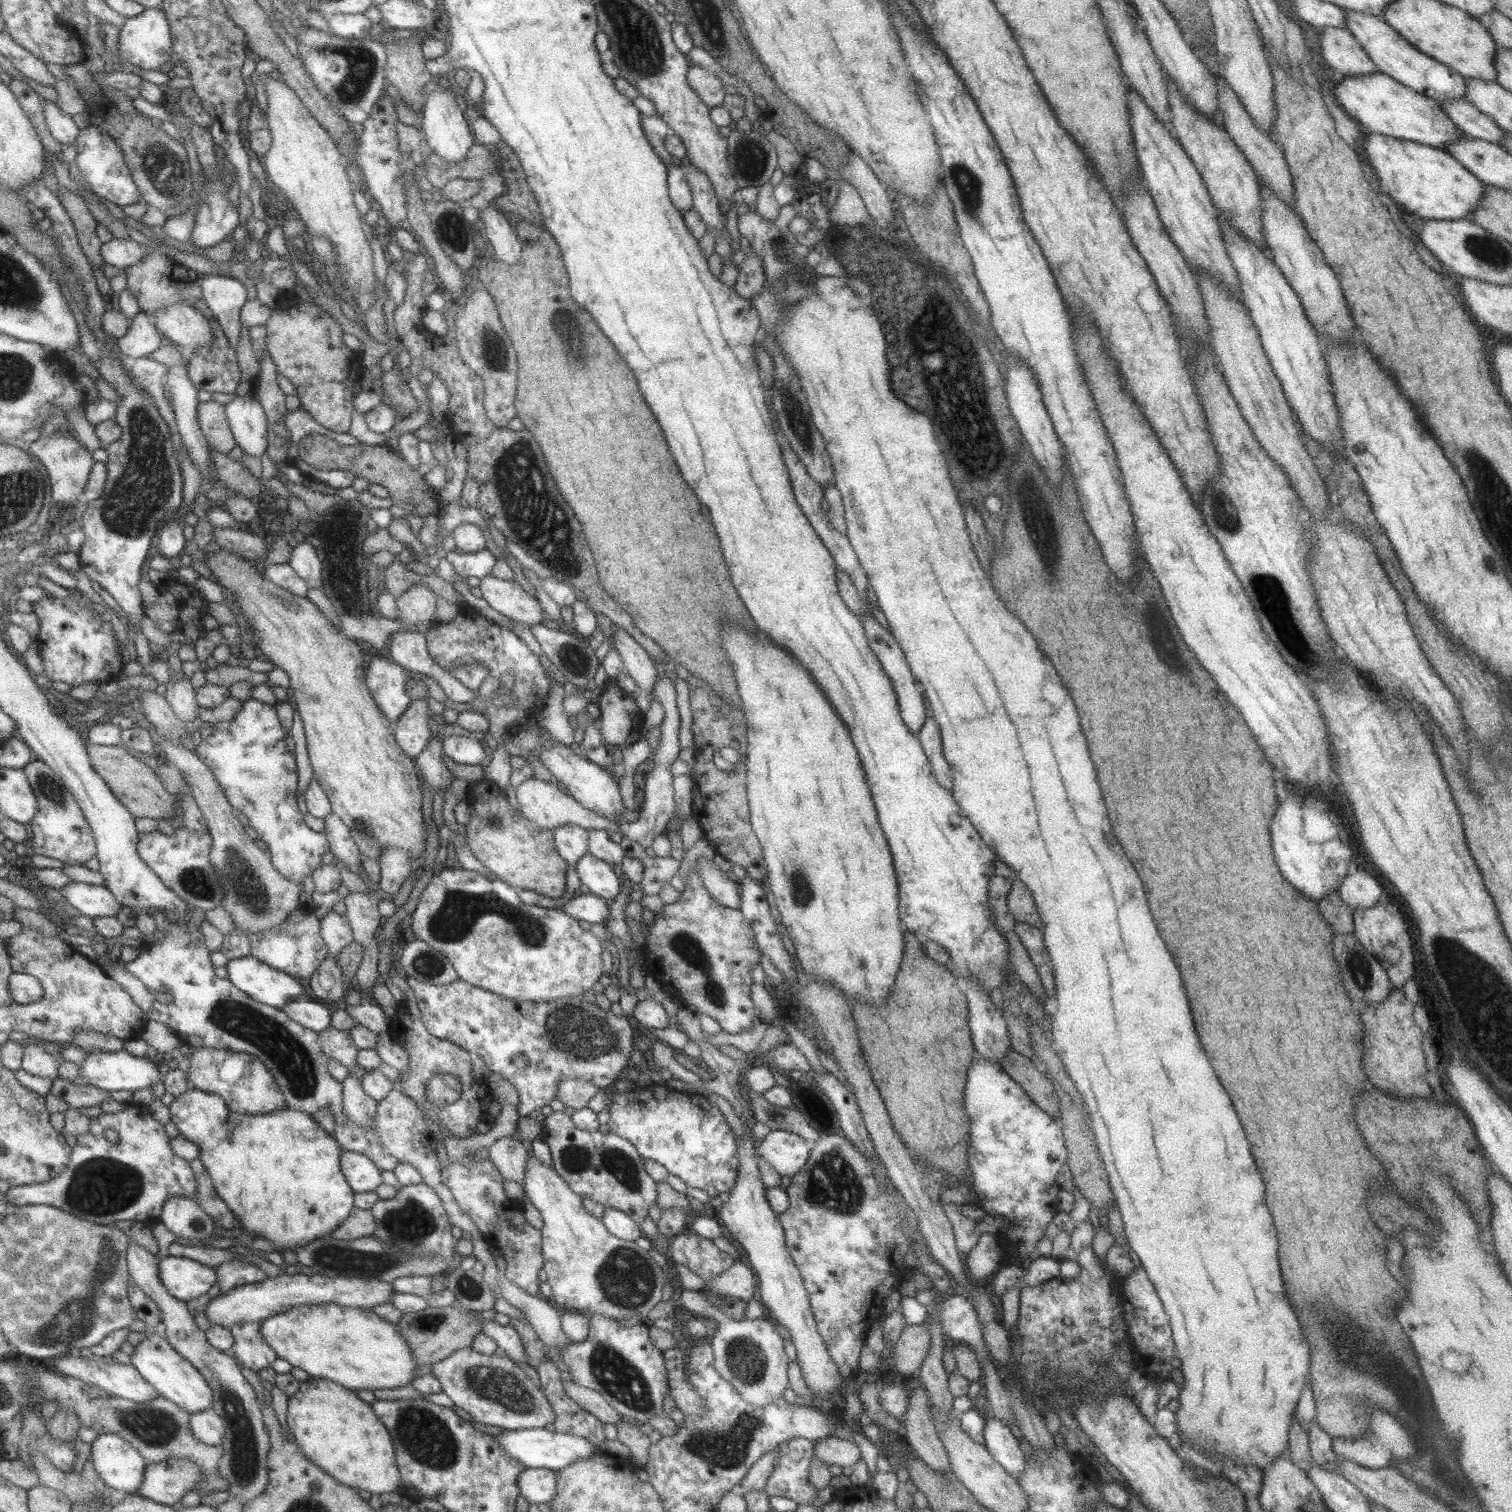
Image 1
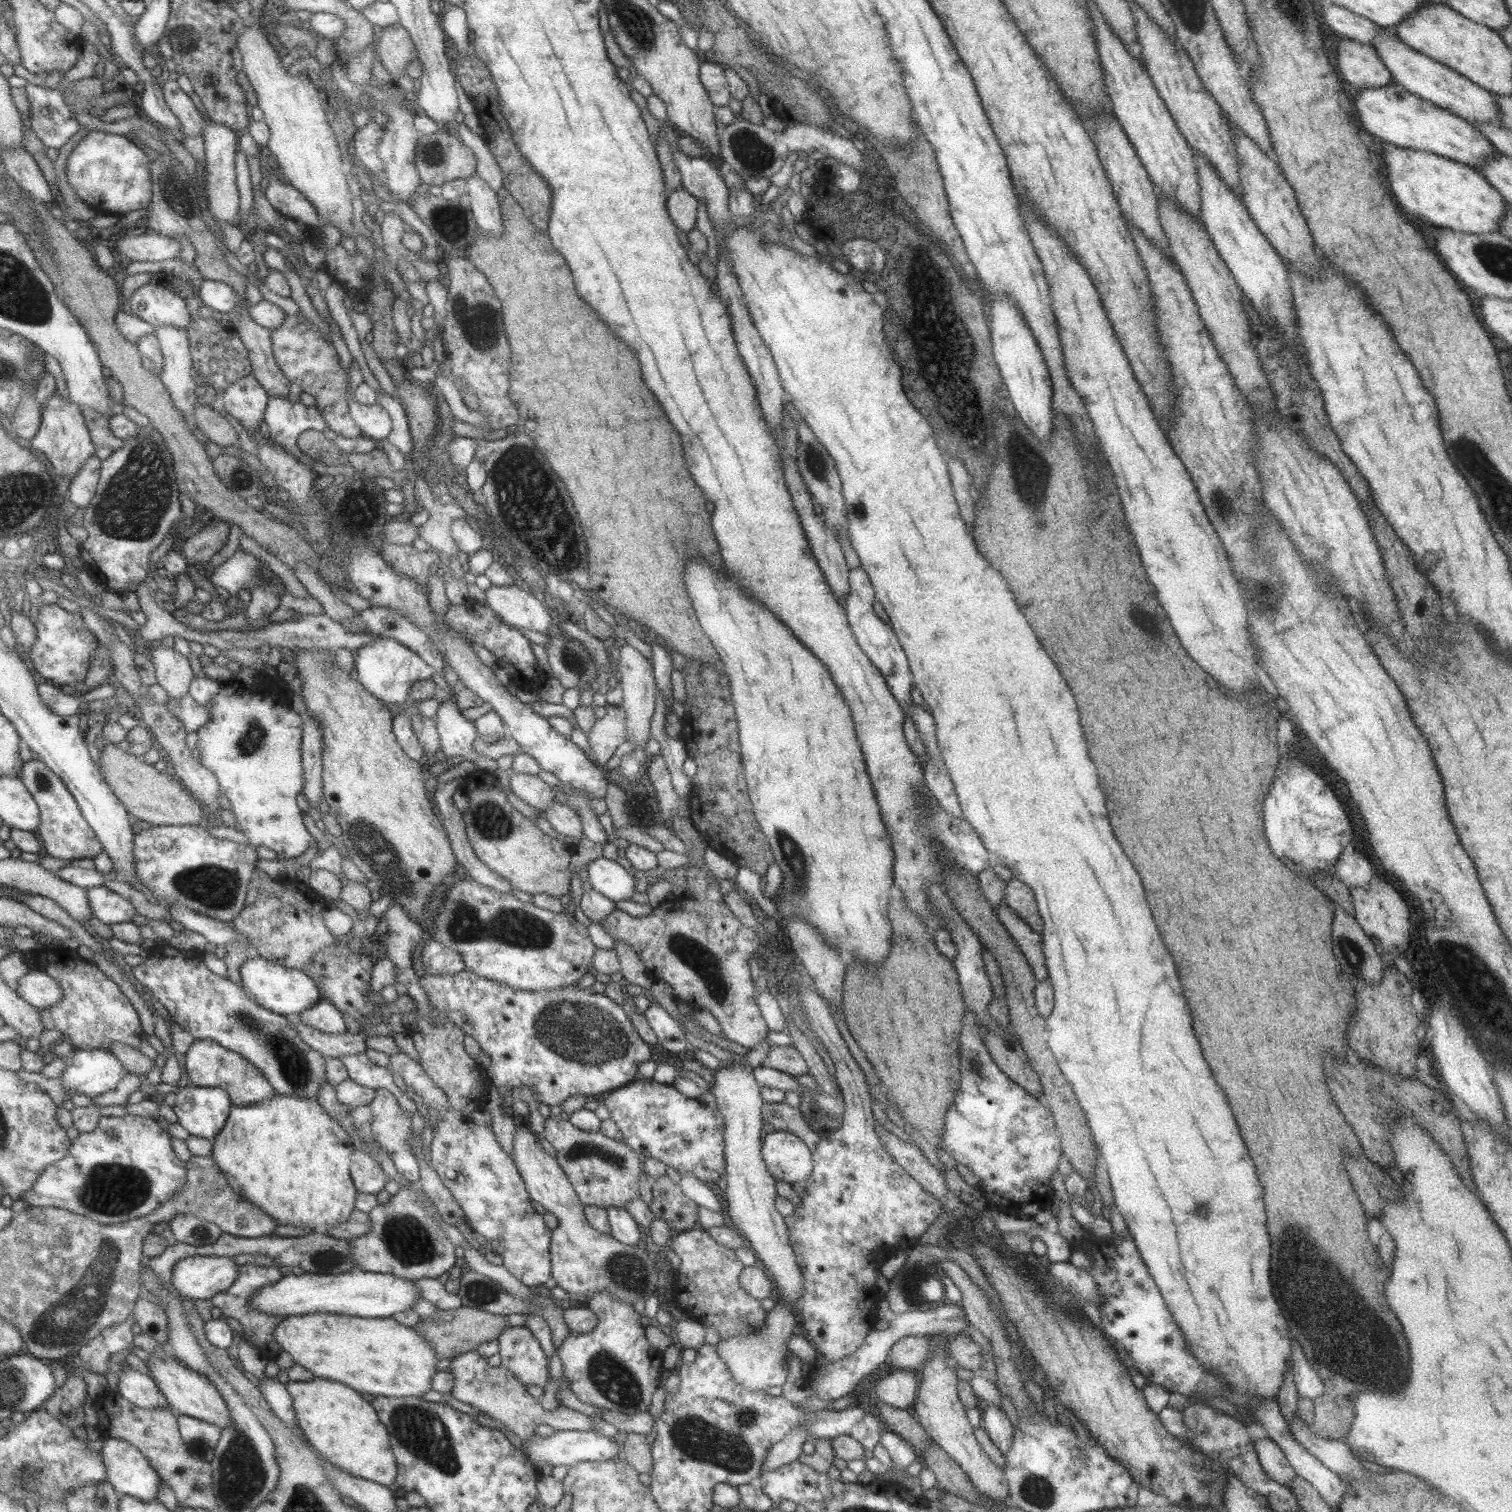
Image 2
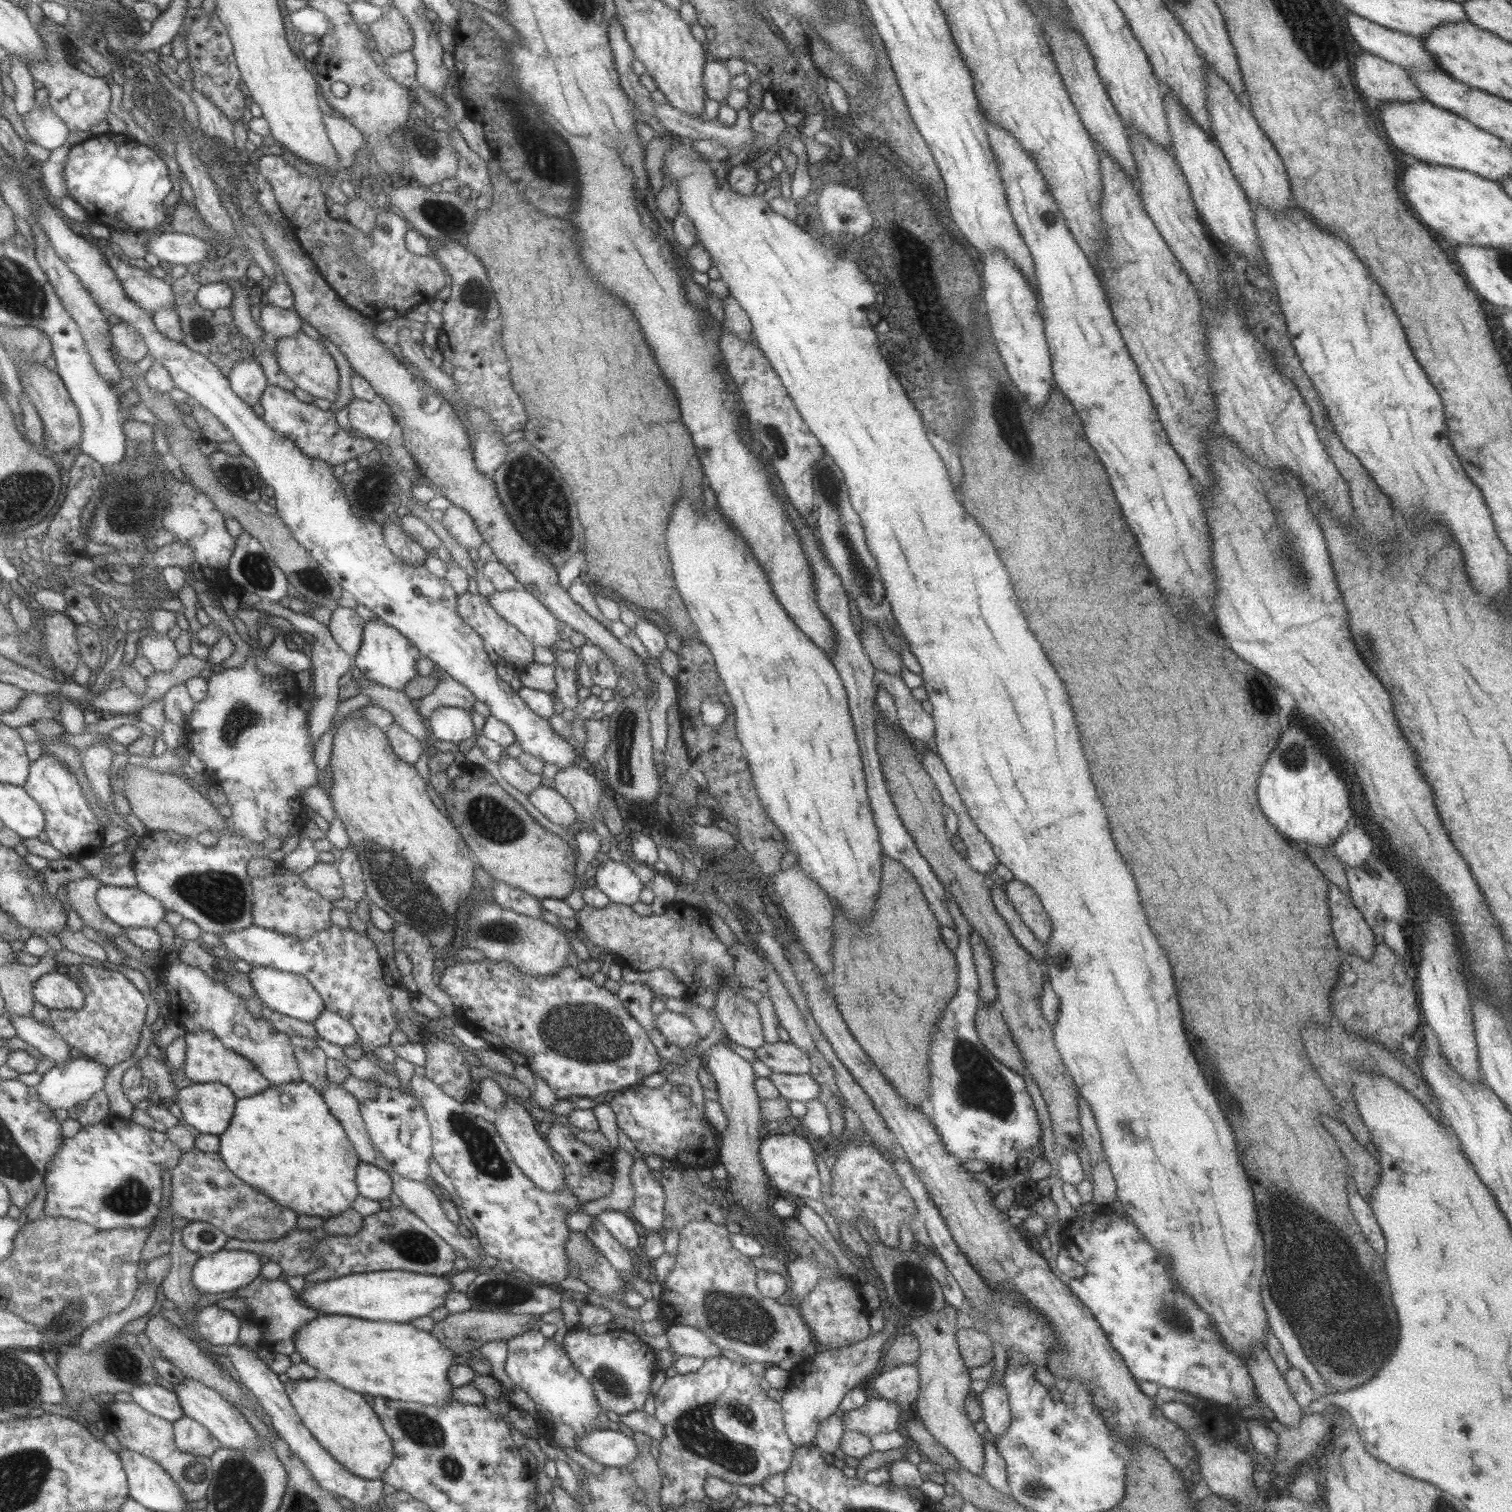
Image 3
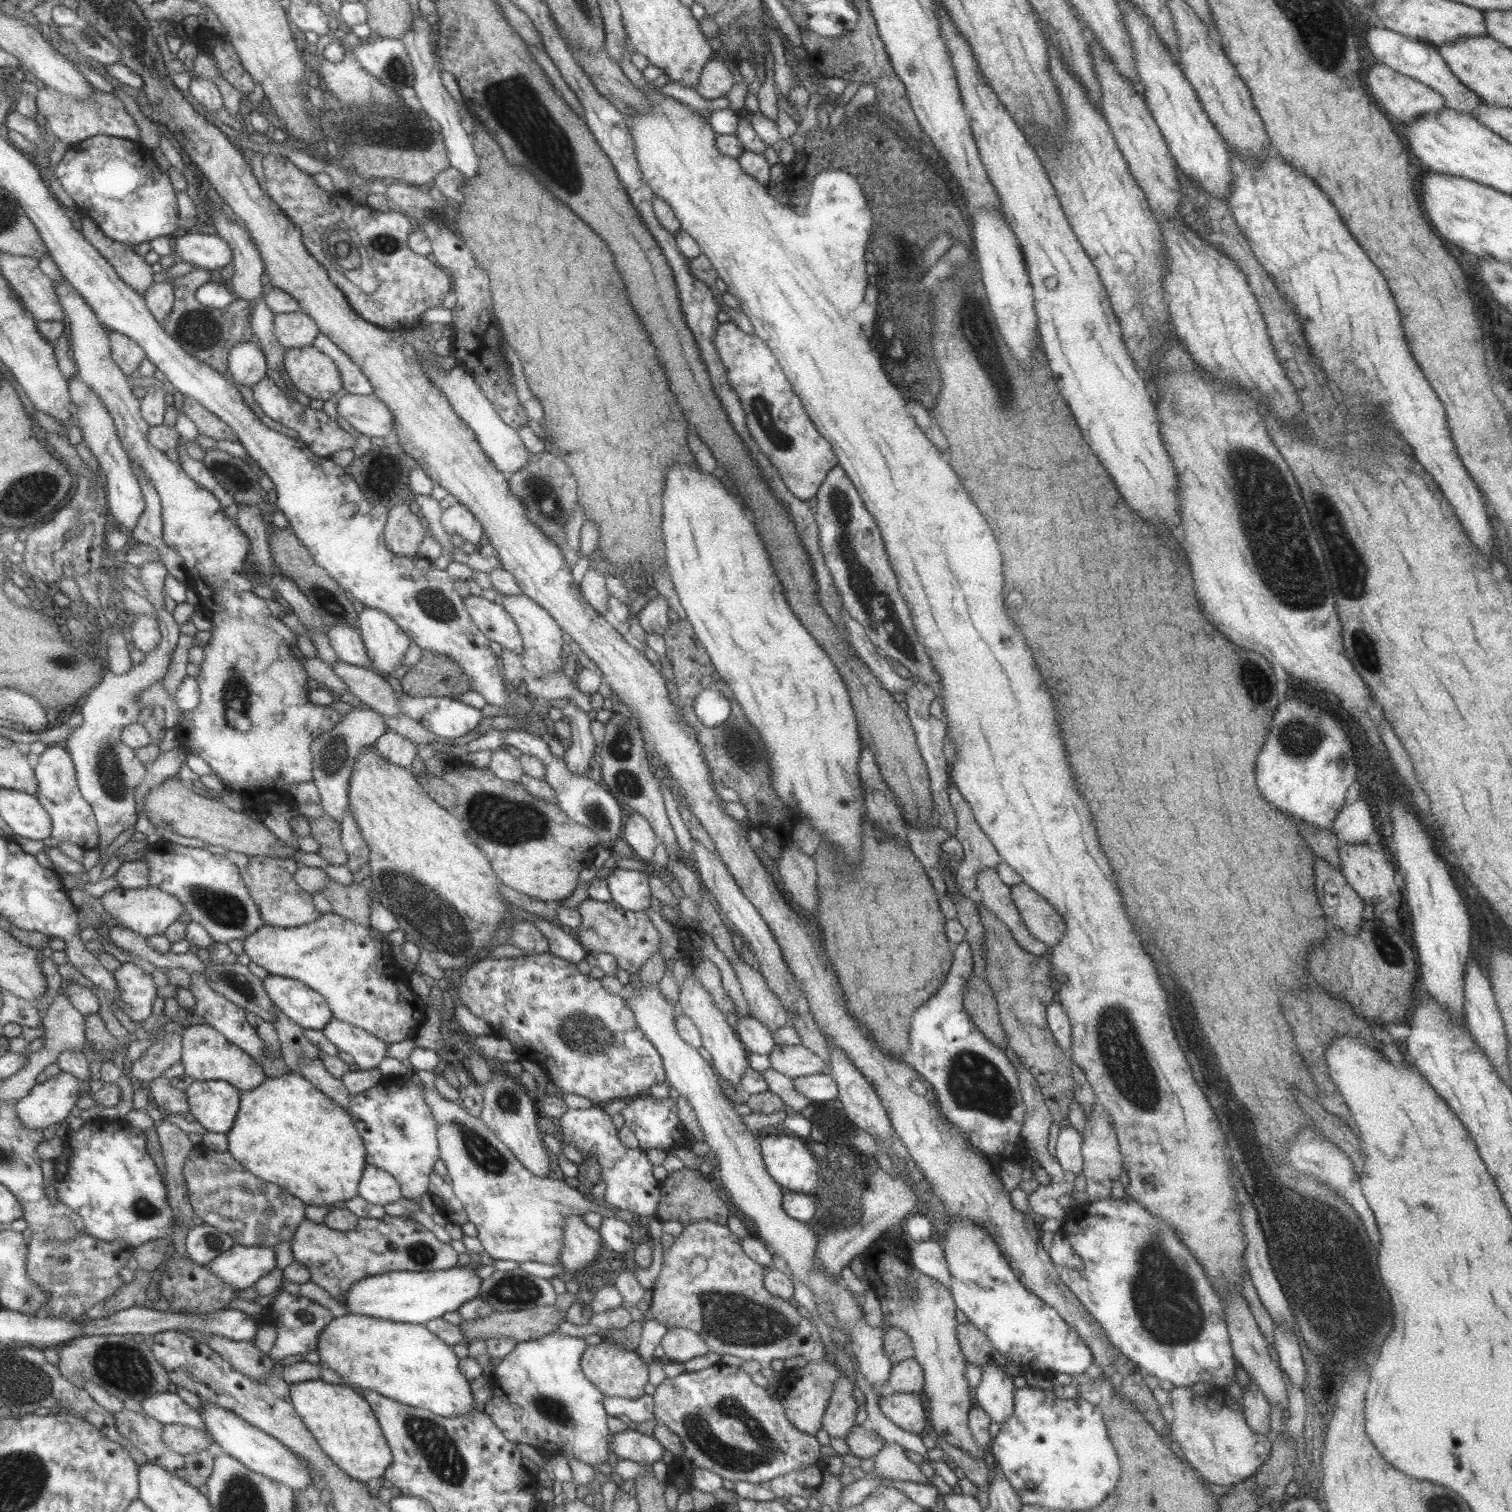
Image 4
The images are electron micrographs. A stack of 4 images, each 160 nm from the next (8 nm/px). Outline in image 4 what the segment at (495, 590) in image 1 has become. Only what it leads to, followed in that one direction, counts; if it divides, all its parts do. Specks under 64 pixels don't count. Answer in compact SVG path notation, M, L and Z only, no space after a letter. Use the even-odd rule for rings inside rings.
M523 593L515 596L501 595L500 605L513 619L522 638L523 651L521 657L523 668L533 673L535 678L543 678L545 673L561 671L561 666L564 663L564 656L560 654L561 645L563 644L561 639L562 630L555 620L549 616L549 613Z

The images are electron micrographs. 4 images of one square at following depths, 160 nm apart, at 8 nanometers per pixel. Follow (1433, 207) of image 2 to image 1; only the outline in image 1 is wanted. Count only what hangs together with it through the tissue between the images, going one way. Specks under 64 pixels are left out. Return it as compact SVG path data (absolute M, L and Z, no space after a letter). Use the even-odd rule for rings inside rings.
M1365 130L1361 144L1369 164L1387 192L1397 204L1417 214L1419 220L1459 220L1469 218L1481 200L1482 182L1444 149L1396 139Z

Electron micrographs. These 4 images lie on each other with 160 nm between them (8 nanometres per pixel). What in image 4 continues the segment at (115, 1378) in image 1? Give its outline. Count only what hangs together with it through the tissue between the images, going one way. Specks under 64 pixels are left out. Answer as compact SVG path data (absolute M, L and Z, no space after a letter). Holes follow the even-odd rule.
M167 1391L148 1396L140 1402L140 1408L164 1425L180 1424L203 1429L198 1411L187 1405L177 1393Z

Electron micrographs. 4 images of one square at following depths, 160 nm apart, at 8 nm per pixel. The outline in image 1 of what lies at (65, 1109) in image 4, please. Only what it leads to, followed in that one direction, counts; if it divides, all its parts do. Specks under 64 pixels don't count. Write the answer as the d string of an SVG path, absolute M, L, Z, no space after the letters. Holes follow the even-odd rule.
M125 1049L115 1052L89 1052L81 1063L79 1074L83 1075L91 1086L110 1092L112 1090L127 1090L133 1092L138 1088L148 1088L158 1082L162 1075L158 1066L143 1056L133 1056Z

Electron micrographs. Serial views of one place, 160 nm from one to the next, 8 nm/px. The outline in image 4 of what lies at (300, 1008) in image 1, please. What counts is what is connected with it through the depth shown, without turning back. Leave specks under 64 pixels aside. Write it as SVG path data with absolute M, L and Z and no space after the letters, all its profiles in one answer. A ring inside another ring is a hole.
M335 1017L328 1020L321 1032L338 1048L341 1056L345 1053L352 1056L356 1070L378 1068L380 1060L386 1056L386 1042Z

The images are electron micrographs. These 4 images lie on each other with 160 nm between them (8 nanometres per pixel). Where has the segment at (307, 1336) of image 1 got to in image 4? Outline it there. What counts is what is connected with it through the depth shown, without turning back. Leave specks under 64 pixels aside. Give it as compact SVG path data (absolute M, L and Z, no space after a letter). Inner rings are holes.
M355 1314L332 1317L319 1331L315 1351L319 1355L318 1364L332 1370L348 1387L372 1390L395 1402L424 1408L445 1418L475 1411L470 1381L458 1369L458 1358L452 1347L431 1334L424 1324Z

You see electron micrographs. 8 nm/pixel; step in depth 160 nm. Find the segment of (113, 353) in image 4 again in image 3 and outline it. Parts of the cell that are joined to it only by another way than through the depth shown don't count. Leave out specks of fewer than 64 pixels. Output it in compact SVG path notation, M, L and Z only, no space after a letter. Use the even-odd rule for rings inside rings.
M113 322L110 327L110 340L115 352L127 360L136 363L147 356L145 342L140 332L124 322Z

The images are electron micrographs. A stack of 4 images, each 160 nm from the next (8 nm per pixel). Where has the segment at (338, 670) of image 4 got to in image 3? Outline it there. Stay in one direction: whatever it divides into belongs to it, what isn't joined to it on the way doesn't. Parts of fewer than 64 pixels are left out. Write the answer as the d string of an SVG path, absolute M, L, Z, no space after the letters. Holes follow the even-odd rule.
M356 668L349 670L351 681L356 682L359 694L363 694L373 706L387 710L393 716L393 723L418 741L427 737L427 728L423 726L421 716L411 705L411 700L402 691L386 688L363 677Z

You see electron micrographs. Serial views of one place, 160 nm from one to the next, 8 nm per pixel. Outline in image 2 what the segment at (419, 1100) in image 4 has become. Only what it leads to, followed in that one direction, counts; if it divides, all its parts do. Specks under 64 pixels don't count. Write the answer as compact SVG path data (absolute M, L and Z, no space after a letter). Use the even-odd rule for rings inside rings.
M376 1088L367 1106L372 1114L374 1138L391 1158L395 1171L407 1181L418 1181L419 1165L407 1146L411 1137L407 1112L400 1108L396 1098L386 1088Z

